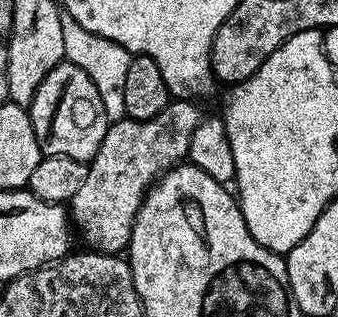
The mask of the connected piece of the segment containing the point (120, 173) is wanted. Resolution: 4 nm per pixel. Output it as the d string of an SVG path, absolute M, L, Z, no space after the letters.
M174 99L164 107L164 111L160 111L160 115L147 121L123 119L107 124L104 143L100 143L100 151L96 151L94 158L87 164L84 184L80 186L80 191L76 191L76 195L72 195L68 203L73 228L77 236L79 233L90 244L87 246L91 250L118 255L129 246L134 220L142 206L142 198L162 174L187 160L192 131L204 116L203 110L198 110L196 106L194 101Z

